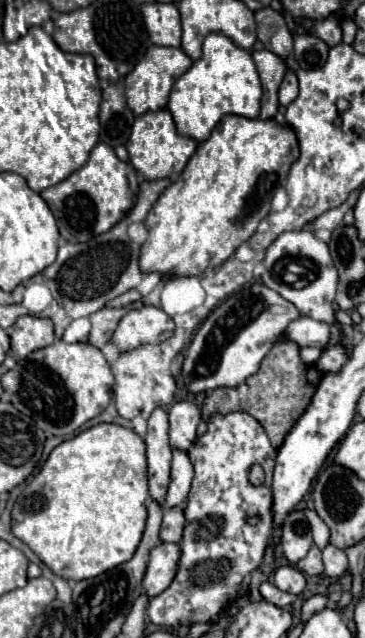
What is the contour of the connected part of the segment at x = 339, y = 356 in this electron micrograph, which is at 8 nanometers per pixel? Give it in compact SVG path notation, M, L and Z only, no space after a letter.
M334 345L324 349L322 359L318 359L316 367L326 375L330 371L340 371L344 363L346 363L346 349L342 345Z

